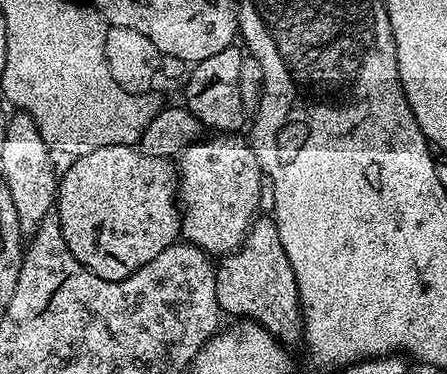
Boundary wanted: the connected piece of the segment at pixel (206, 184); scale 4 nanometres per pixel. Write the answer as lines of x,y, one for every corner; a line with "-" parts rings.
224,132
219,136
205,137
188,146
178,155
178,202
182,207
180,233
183,241
192,243
199,250
205,250
209,256
223,256
237,250
252,223
258,217
256,209
260,206
260,182
262,171
254,156
251,145
240,136

